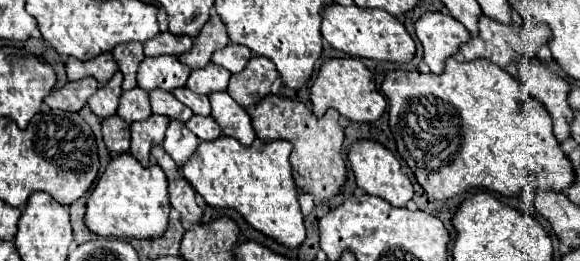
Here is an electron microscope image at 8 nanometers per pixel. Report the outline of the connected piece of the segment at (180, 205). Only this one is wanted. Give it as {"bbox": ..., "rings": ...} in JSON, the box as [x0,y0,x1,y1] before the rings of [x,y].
{"bbox":[151,146,203,224],"rings":[[[153,146],[151,156],[155,158],[153,162],[159,164],[167,176],[169,200],[171,200],[171,206],[181,214],[181,220],[185,220],[189,224],[201,224],[203,210],[195,202],[195,190],[185,182],[183,174],[177,170],[177,166],[173,166],[173,158],[169,158],[169,154],[165,154],[165,150],[161,146]]]}

